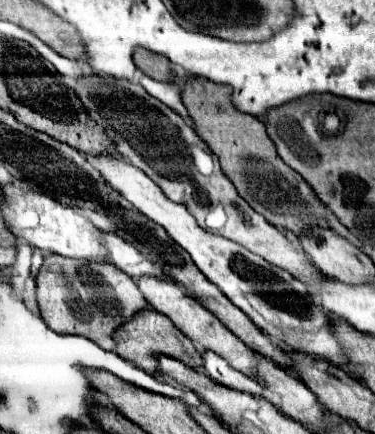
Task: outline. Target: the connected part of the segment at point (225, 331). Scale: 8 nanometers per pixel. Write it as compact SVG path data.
M141 276L137 278L137 286L139 290L145 294L145 298L149 300L149 304L165 314L185 336L189 336L193 342L197 342L199 346L203 346L205 350L213 350L217 352L219 356L223 356L233 368L237 368L239 372L251 376L251 378L257 378L257 362L255 362L255 354L253 350L243 344L233 332L229 332L229 328L225 328L221 324L221 320L217 320L209 310L205 310L199 302L195 302L193 298L187 296L187 292L177 286L177 284L171 284L171 282L161 282L157 278L151 278L151 276Z

